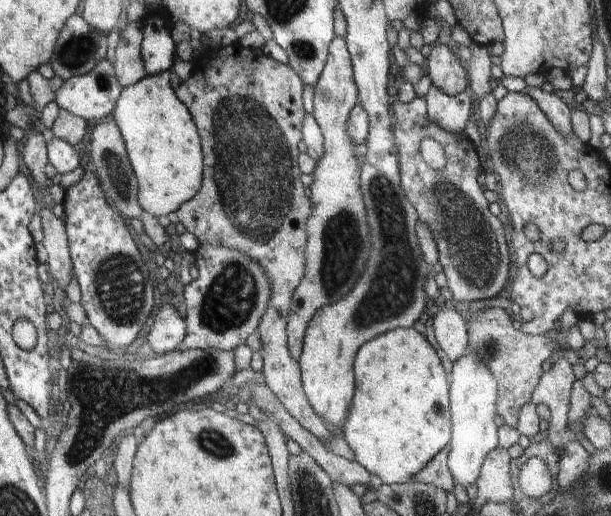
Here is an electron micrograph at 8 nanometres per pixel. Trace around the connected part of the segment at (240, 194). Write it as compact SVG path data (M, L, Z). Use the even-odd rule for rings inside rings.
M236 40L232 45L227 45L226 47L212 47L212 53L208 57L202 57L201 54L195 58L193 62L193 73L190 79L182 82L181 85L174 89L175 95L178 100L188 109L192 121L197 129L198 136L200 137L201 151L203 154L203 177L202 185L196 197L192 197L189 201L186 201L177 211L176 215L178 220L189 231L198 239L200 246L212 245L223 247L228 247L229 249L238 249L242 251L244 255L252 257L254 261L258 261L258 265L264 269L266 277L272 281L270 285L270 301L268 301L268 307L266 307L266 313L260 321L257 333L262 341L262 349L260 349L260 355L264 360L264 368L261 373L265 377L265 385L268 387L269 391L280 401L283 409L304 427L306 431L312 433L314 437L320 440L322 443L326 443L328 439L332 439L334 435L326 429L326 423L322 423L322 419L318 417L317 413L308 403L308 399L302 389L301 381L301 371L300 365L297 361L292 359L288 347L287 347L287 335L286 335L286 325L288 320L288 315L290 315L290 301L292 300L292 295L294 291L300 285L302 277L304 276L304 269L306 263L306 245L307 245L307 232L305 231L306 221L310 217L310 211L312 211L312 203L310 203L310 198L305 195L304 185L301 183L301 172L298 166L298 157L301 154L298 149L298 144L302 141L302 119L304 119L305 110L303 107L303 90L304 83L300 80L300 77L296 74L296 71L290 67L290 65L283 65L278 61L275 61L269 55L266 55L261 49L254 49L248 47L242 47L238 40Z

